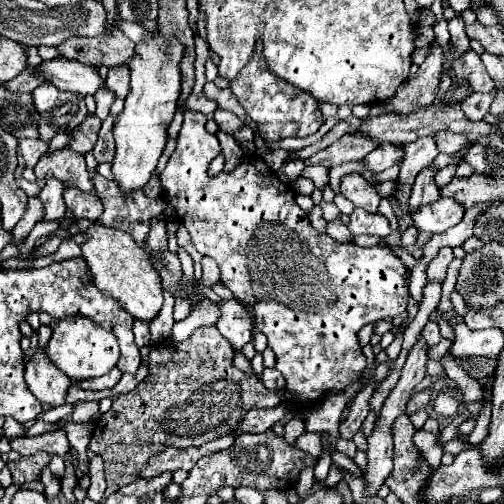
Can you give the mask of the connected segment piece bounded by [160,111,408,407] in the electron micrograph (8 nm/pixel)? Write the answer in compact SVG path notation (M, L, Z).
M184 113L178 145L160 175L164 197L176 207L194 247L218 263L222 283L240 301L248 301L254 307L256 327L268 337L268 347L276 355L276 369L286 379L284 389L294 395L292 405L308 407L308 403L324 401L328 395L344 393L366 369L358 331L366 323L396 317L406 311L406 265L394 257L390 247L374 245L366 249L356 243L338 243L332 237L318 233L310 225L306 211L296 205L292 189L280 183L270 167L256 155L246 155L232 173L222 171L216 177L208 177L206 169L220 153L220 143L204 125L206 117L202 113Z

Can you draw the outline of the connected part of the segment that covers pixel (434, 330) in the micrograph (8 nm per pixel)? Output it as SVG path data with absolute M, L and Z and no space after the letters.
M428 321L428 323L424 325L422 333L424 333L424 339L428 341L428 345L430 345L430 347L438 345L438 341L442 339L442 337L440 337L440 327L438 327L438 323L436 323L436 321Z

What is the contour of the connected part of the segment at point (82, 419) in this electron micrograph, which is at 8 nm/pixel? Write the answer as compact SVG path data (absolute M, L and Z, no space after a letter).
M78 403L74 405L74 413L70 417L66 417L66 421L74 421L74 423L86 423L90 421L94 415L98 413L98 403Z

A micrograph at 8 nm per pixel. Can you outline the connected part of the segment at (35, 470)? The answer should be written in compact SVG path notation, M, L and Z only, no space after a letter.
M36 453L32 457L22 457L20 461L10 461L8 469L12 471L12 481L18 485L40 481L40 473L50 463L50 457L52 455L48 453Z

